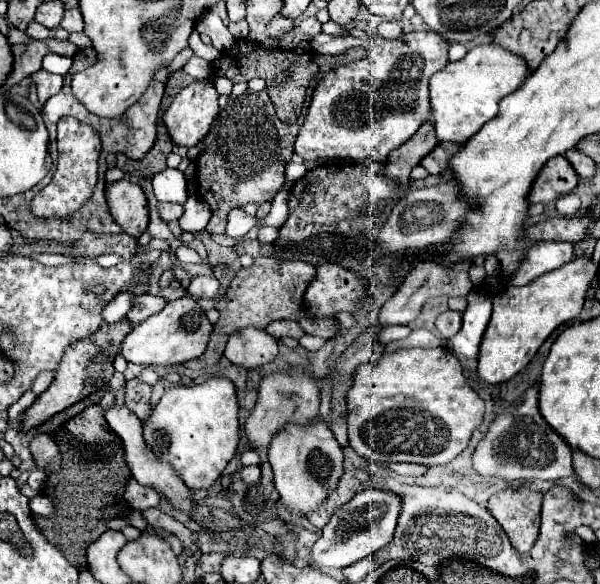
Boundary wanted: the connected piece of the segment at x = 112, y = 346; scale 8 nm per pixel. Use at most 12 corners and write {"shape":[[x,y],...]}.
{"shape":[[104,324],[64,352],[24,412],[32,428],[104,388],[132,324]]}

